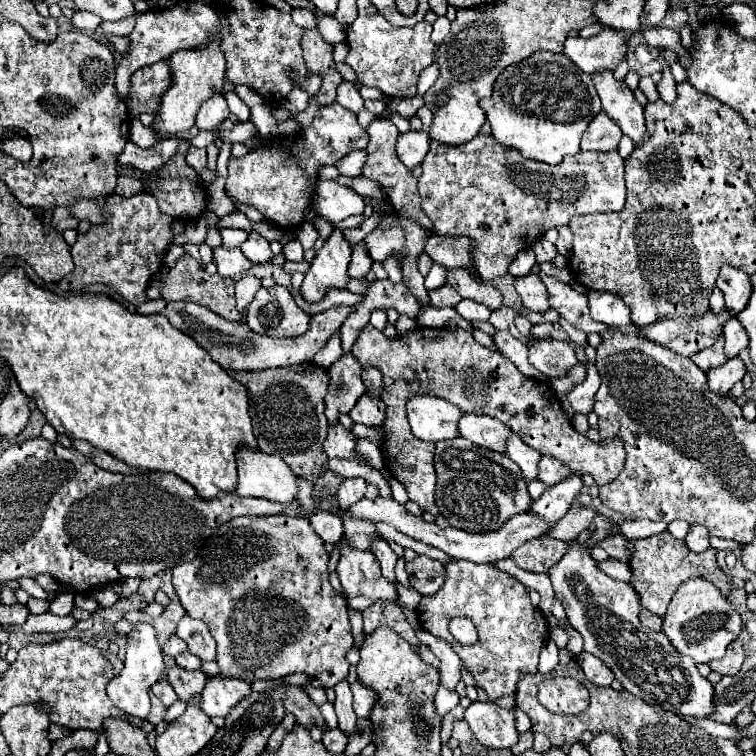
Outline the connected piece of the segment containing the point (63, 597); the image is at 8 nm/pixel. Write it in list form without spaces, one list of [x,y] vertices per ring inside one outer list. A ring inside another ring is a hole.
[[[60,593],[60,595],[50,603],[50,613],[60,615],[60,617],[70,615],[72,609],[74,609],[74,595],[70,595],[70,593]]]

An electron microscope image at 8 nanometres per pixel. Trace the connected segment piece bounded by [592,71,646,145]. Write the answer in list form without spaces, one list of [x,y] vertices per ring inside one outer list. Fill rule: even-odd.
[[[600,71],[592,75],[594,87],[600,95],[602,109],[610,115],[610,119],[616,121],[616,125],[628,135],[634,145],[640,145],[644,139],[644,109],[634,99],[632,89],[614,77],[612,71]]]

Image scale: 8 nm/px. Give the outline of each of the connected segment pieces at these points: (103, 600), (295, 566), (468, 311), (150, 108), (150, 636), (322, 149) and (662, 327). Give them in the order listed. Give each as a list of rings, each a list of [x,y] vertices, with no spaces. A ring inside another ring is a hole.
[[[108,585],[108,587],[98,587],[94,593],[94,599],[102,605],[102,607],[114,607],[120,601],[120,595]]]
[[[272,515],[272,517],[236,517],[224,525],[220,525],[206,541],[206,547],[198,553],[196,559],[182,563],[178,567],[174,567],[172,571],[172,585],[186,609],[186,613],[190,617],[198,617],[202,619],[212,637],[216,639],[216,663],[220,667],[220,675],[222,679],[230,679],[230,677],[240,677],[244,681],[258,681],[258,679],[280,679],[286,677],[290,673],[306,673],[310,679],[320,679],[322,687],[334,687],[338,681],[344,681],[348,675],[348,667],[350,663],[346,661],[346,653],[352,647],[352,627],[346,615],[346,601],[334,591],[334,587],[330,585],[328,579],[328,553],[324,549],[322,539],[314,533],[310,521],[306,517],[288,517],[288,515]],[[292,625],[298,625],[298,633],[292,635]]]
[[[462,299],[454,307],[466,321],[488,321],[492,315],[492,309],[486,309],[480,303],[472,303],[472,299]]]
[[[160,61],[148,67],[142,67],[132,75],[130,91],[128,91],[128,111],[132,117],[142,113],[156,113],[160,95],[170,83],[170,65],[168,61]]]
[[[138,623],[130,633],[128,633],[128,649],[126,649],[126,659],[124,659],[124,669],[120,675],[116,675],[108,687],[106,693],[110,701],[122,709],[128,715],[134,717],[146,717],[150,711],[150,687],[162,677],[164,673],[164,661],[162,661],[162,649],[156,641],[156,631],[148,623]]]
[[[332,103],[316,113],[312,127],[298,139],[286,145],[280,143],[284,143],[284,139],[275,138],[244,157],[230,157],[226,193],[234,201],[236,209],[240,205],[248,205],[258,209],[270,223],[282,229],[296,229],[302,223],[306,205],[312,201],[318,181],[318,167],[334,165],[354,149],[366,149],[368,133],[356,123],[356,115],[352,111]]]
[[[728,307],[716,315],[710,309],[702,317],[692,319],[658,319],[656,323],[652,323],[652,327],[642,327],[638,331],[646,339],[668,347],[678,355],[690,357],[706,347],[712,347],[730,317],[734,317],[734,313],[730,313]]]

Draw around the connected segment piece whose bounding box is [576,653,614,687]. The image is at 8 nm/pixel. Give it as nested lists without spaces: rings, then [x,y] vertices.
[[[580,653],[576,659],[582,665],[582,671],[588,677],[588,681],[592,681],[594,685],[600,685],[600,687],[612,685],[614,675],[612,675],[612,671],[608,671],[608,667],[604,667],[604,663],[600,659],[596,659],[590,653]]]

